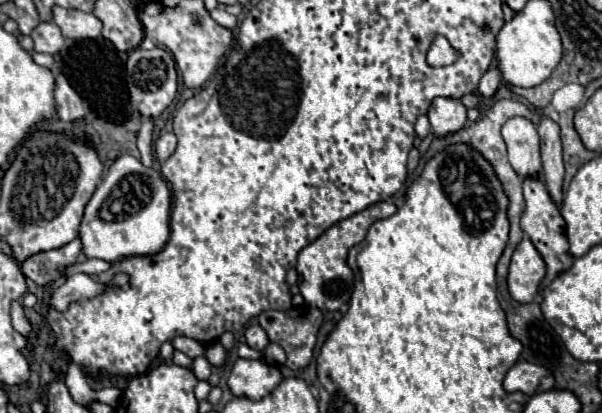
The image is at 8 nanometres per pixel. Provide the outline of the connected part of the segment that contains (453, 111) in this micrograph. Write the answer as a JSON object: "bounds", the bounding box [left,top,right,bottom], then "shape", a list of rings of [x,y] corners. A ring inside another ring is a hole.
{"bounds":[427,98,467,138],"shape":[[[435,98],[427,116],[429,116],[435,138],[453,134],[455,130],[461,130],[467,124],[467,110],[461,104],[461,100]]]}

